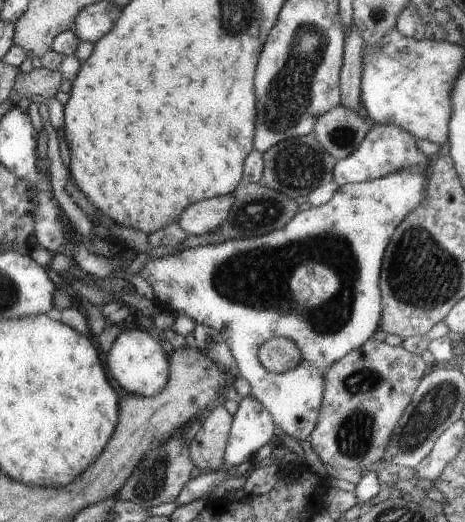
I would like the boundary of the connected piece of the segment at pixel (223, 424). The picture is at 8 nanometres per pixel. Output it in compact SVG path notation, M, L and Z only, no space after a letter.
M223 405L209 410L208 416L187 446L193 466L198 467L202 473L224 466L223 452L232 419L233 415Z

